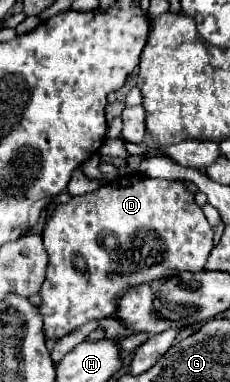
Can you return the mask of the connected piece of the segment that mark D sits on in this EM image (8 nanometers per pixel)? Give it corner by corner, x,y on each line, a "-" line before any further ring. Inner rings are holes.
138,172
110,180
94,192
72,196
70,202
56,206
42,234
46,252
50,256
46,280
40,290
44,334
48,338
62,338
88,320
112,316
122,294
136,284
152,282
182,270
204,270
212,250
212,236
212,226
208,224
202,208
194,202
194,194
182,182
148,178

